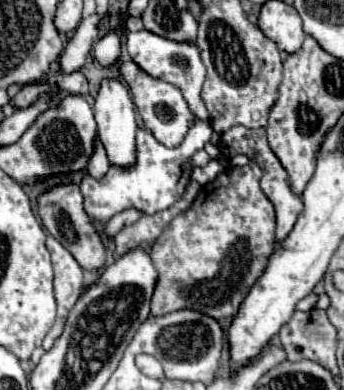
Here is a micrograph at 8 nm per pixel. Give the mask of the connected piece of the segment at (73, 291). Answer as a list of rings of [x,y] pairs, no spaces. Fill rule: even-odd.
[[[48,236],[46,248],[48,248],[48,252],[52,256],[52,264],[54,264],[54,294],[56,294],[56,302],[58,302],[58,316],[56,316],[54,328],[46,334],[46,338],[42,342],[44,350],[52,348],[54,340],[64,330],[66,316],[68,316],[70,308],[76,304],[76,300],[82,292],[82,282],[84,282],[82,266],[56,238]]]

